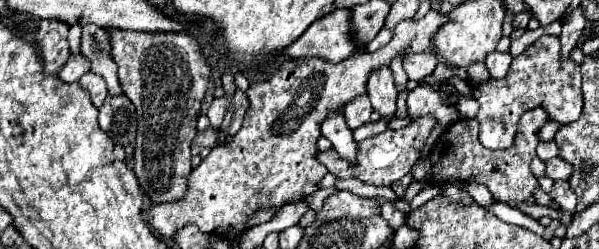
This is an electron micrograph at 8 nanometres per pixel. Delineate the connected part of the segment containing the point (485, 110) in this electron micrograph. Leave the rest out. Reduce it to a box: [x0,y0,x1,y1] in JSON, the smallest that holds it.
[472,36,582,148]

